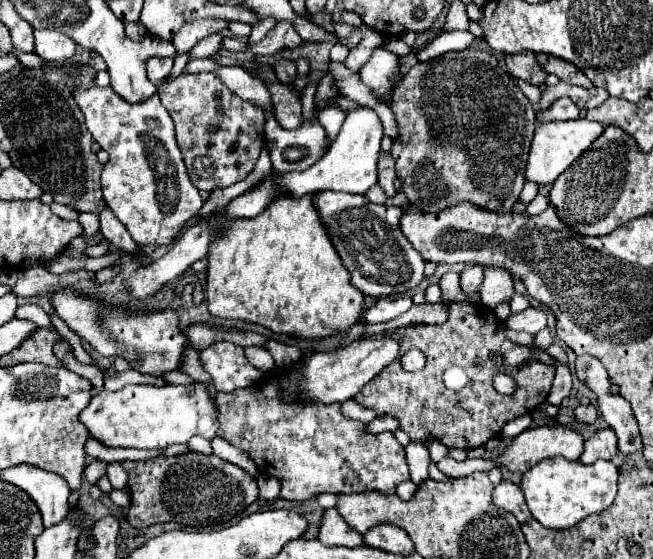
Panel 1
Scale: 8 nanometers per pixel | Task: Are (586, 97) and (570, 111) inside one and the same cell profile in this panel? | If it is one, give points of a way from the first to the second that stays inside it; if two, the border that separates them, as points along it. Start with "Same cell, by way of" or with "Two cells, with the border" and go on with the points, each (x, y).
Two cells, with the border (538, 110), (545, 110), (546, 108), (549, 108), (557, 99), (560, 99), (561, 97), (569, 97), (576, 104), (576, 106), (580, 108)

